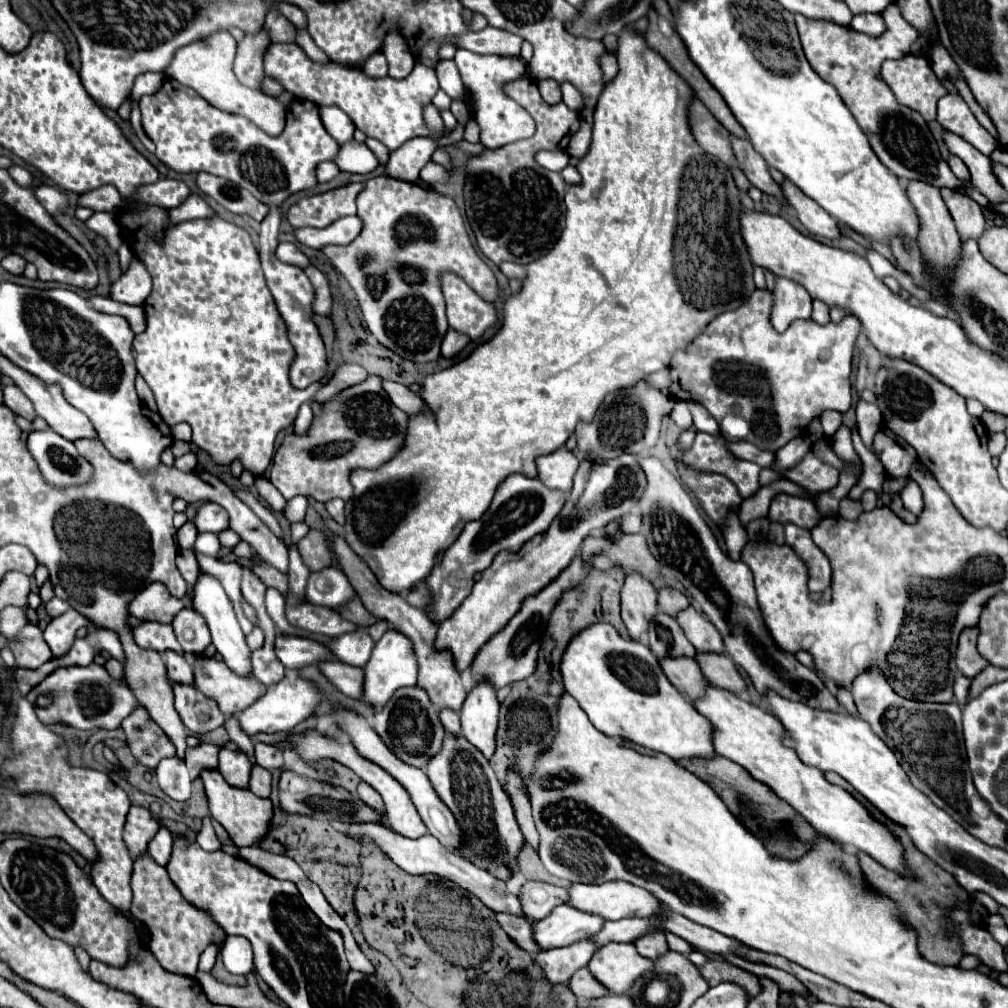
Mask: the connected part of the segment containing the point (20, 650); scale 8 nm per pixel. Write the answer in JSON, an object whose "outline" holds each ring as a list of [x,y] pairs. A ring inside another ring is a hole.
{"outline":[[[25,626],[17,634],[17,666],[21,668],[39,668],[51,660],[51,650],[41,638],[39,626]]]}

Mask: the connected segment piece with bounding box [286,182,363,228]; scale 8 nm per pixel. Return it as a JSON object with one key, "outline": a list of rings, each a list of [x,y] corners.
{"outline":[[[353,182],[343,188],[329,190],[325,194],[307,196],[288,210],[286,217],[293,228],[313,226],[313,228],[327,228],[341,216],[355,214],[355,200],[363,190],[363,182]]]}

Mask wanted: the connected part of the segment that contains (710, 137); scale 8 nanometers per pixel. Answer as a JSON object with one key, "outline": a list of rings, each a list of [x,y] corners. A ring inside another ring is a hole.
{"outline":[[[693,96],[691,100],[687,108],[687,116],[689,116],[689,128],[695,142],[699,142],[699,146],[707,154],[717,156],[727,166],[735,166],[729,132],[715,120],[715,116],[707,110],[707,106],[703,106],[703,102],[697,96]]]}

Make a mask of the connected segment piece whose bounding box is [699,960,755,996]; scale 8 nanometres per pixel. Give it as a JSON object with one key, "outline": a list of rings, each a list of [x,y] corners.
{"outline":[[[707,960],[699,968],[699,972],[703,972],[703,978],[707,978],[709,986],[717,986],[719,982],[735,982],[735,984],[743,986],[745,990],[749,990],[751,996],[755,992],[755,986],[749,986],[749,972],[745,972],[737,966],[731,966],[723,960]]]}

